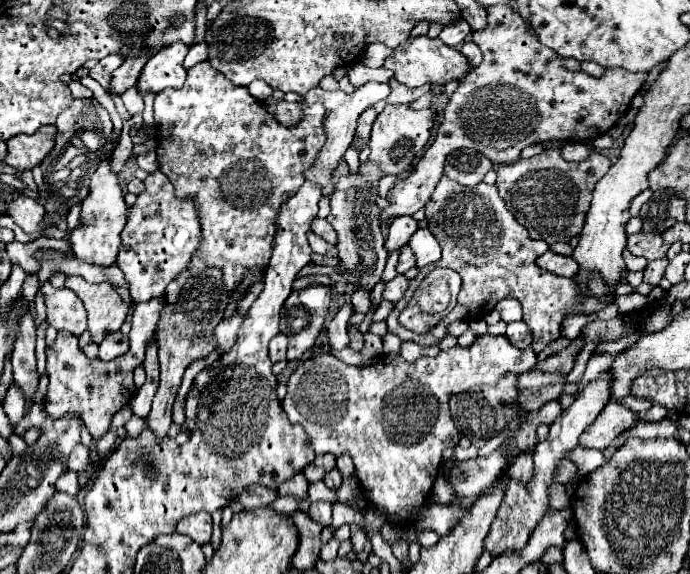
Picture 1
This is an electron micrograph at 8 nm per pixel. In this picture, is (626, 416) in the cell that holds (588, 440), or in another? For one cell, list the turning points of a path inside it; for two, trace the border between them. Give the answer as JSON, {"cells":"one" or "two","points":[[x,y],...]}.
{"cells":"one","points":[[606,428]]}

